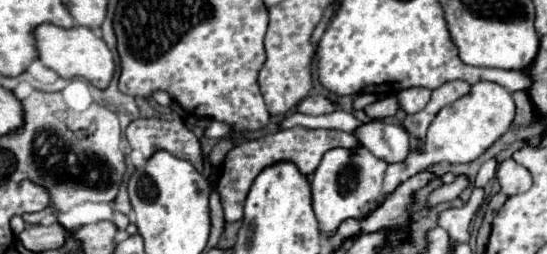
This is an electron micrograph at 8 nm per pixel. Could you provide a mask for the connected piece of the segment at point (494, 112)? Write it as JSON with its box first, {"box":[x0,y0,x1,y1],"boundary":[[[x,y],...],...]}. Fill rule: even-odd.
{"box":[369,81,515,213],"boundary":[[[481,81],[481,83],[473,85],[465,97],[443,107],[437,113],[437,117],[433,119],[429,131],[427,131],[427,139],[425,139],[427,149],[425,151],[413,151],[403,163],[395,163],[395,165],[387,167],[383,189],[381,189],[381,199],[371,205],[369,213],[377,205],[381,205],[381,201],[389,193],[393,193],[397,189],[397,185],[401,185],[403,181],[407,181],[415,173],[425,171],[429,165],[443,163],[443,161],[445,163],[471,163],[471,161],[475,161],[511,127],[513,117],[515,117],[515,103],[513,103],[511,93],[505,87],[488,81]],[[461,129],[475,129],[475,131],[461,131]]]}

